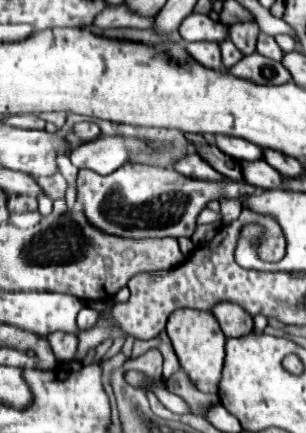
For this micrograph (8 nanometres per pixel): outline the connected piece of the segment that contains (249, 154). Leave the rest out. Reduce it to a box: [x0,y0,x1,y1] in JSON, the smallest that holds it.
[216,136,264,162]

